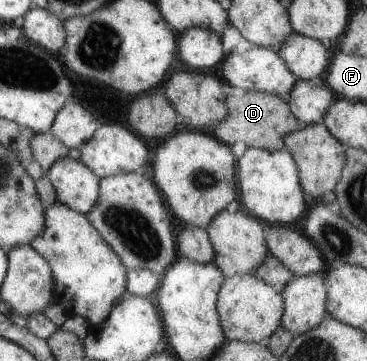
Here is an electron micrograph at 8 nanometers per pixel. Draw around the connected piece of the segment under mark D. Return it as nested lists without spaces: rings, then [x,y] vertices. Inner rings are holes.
[[[234,88],[229,95],[226,95],[225,105],[229,114],[227,119],[218,123],[210,133],[217,141],[228,147],[241,142],[247,147],[270,152],[281,151],[284,148],[284,135],[288,136],[290,133],[303,129],[303,126],[291,113],[286,98],[280,96]]]

